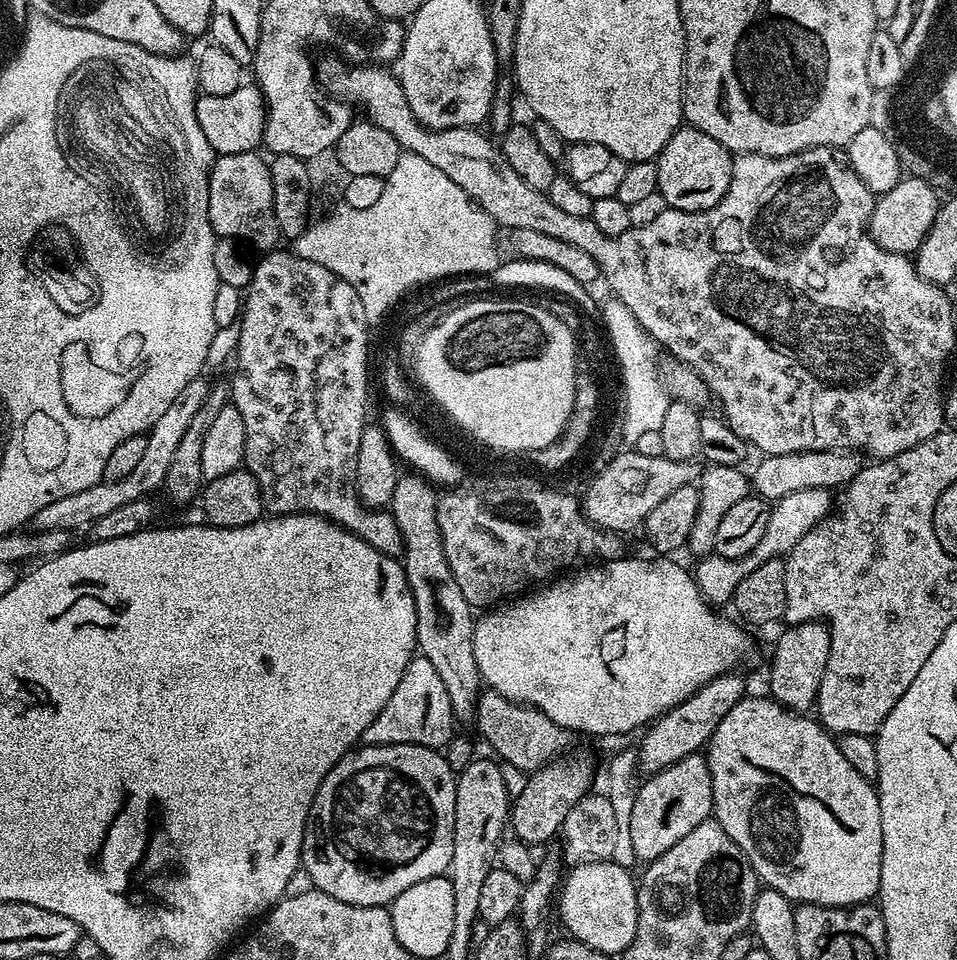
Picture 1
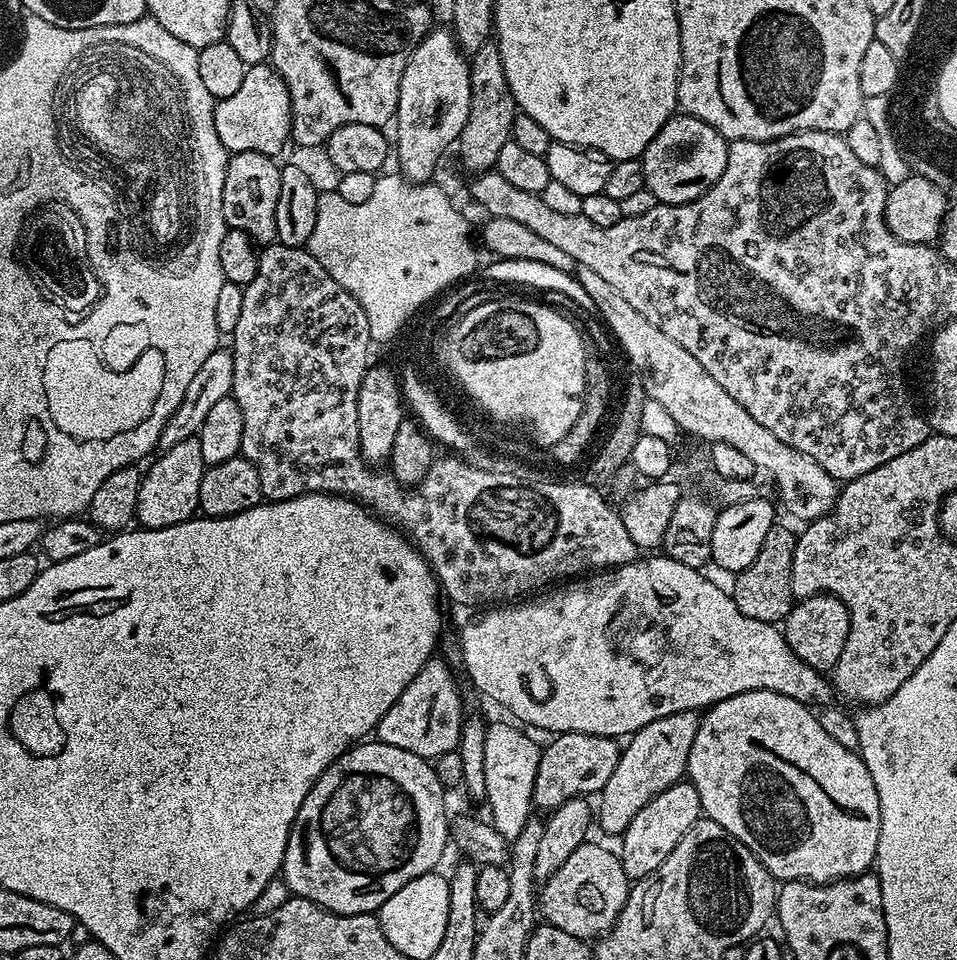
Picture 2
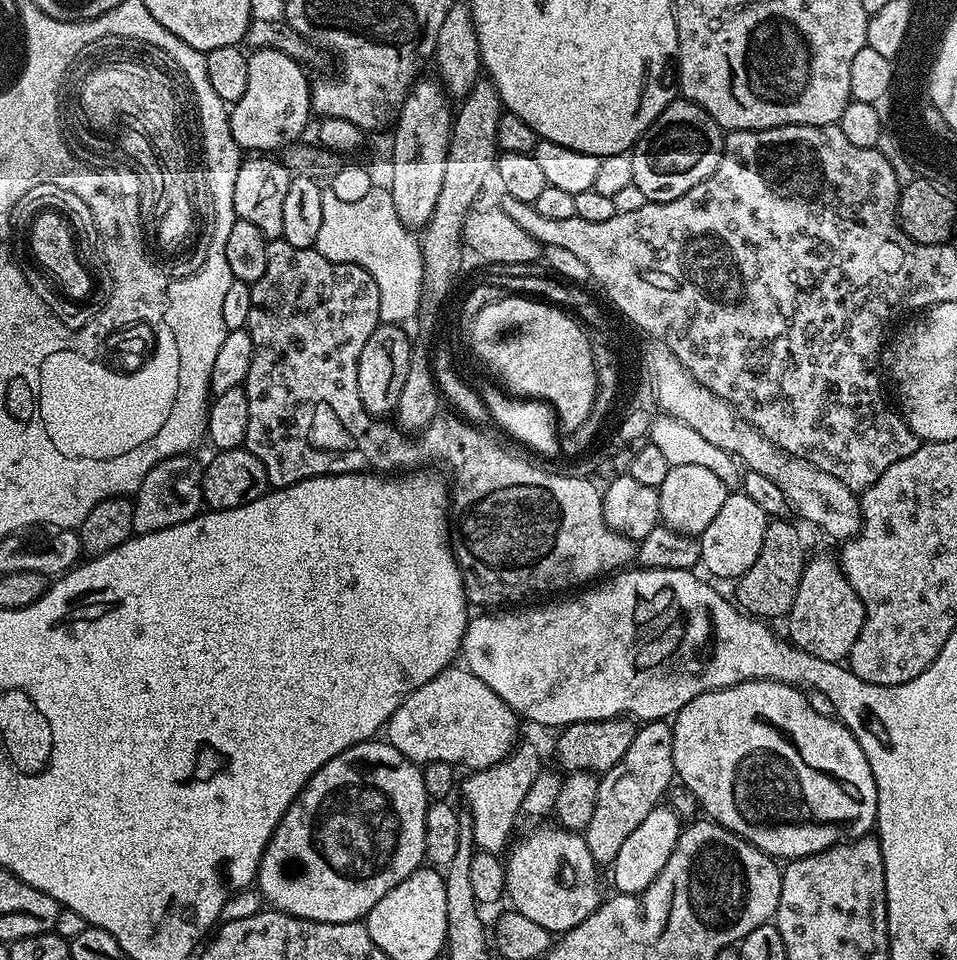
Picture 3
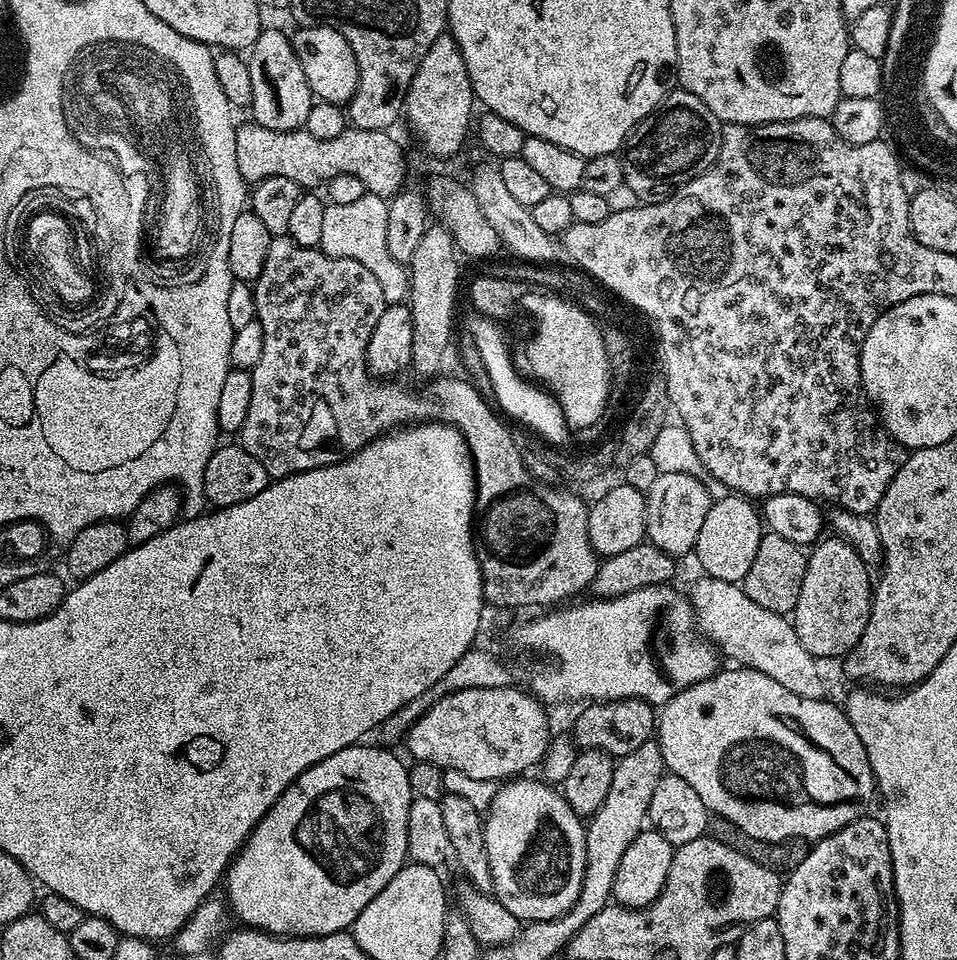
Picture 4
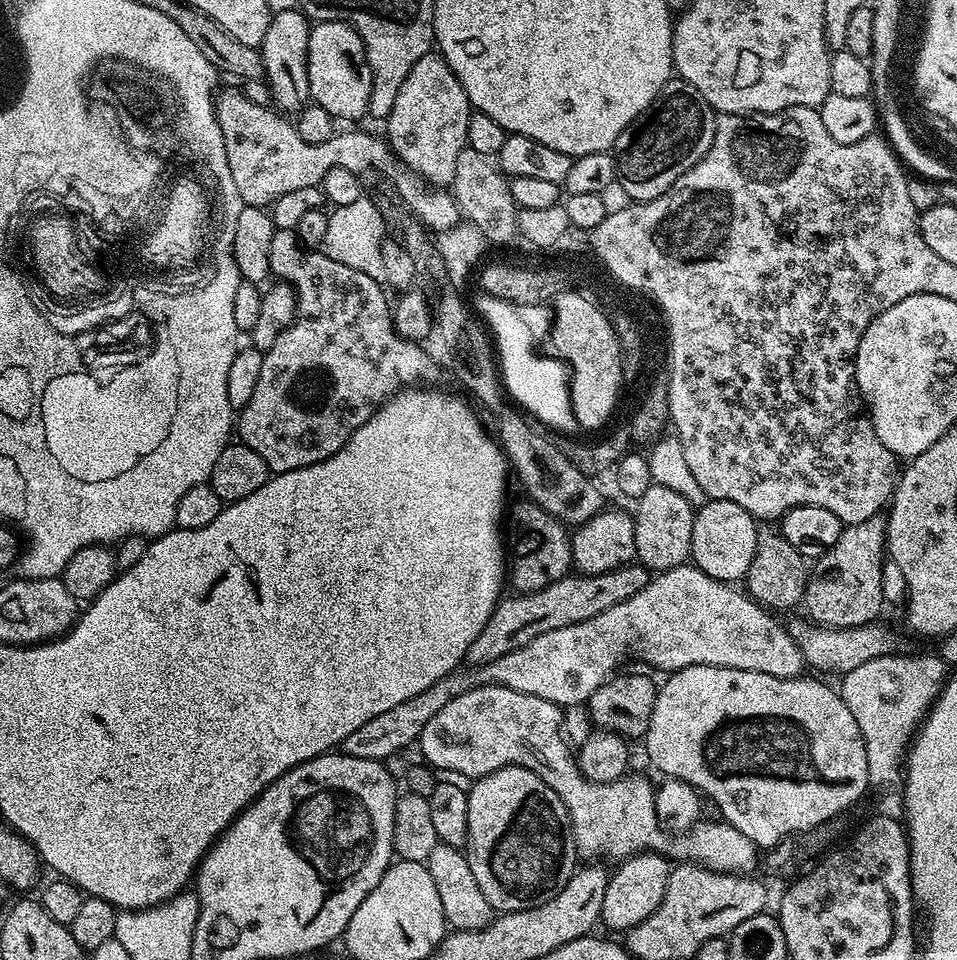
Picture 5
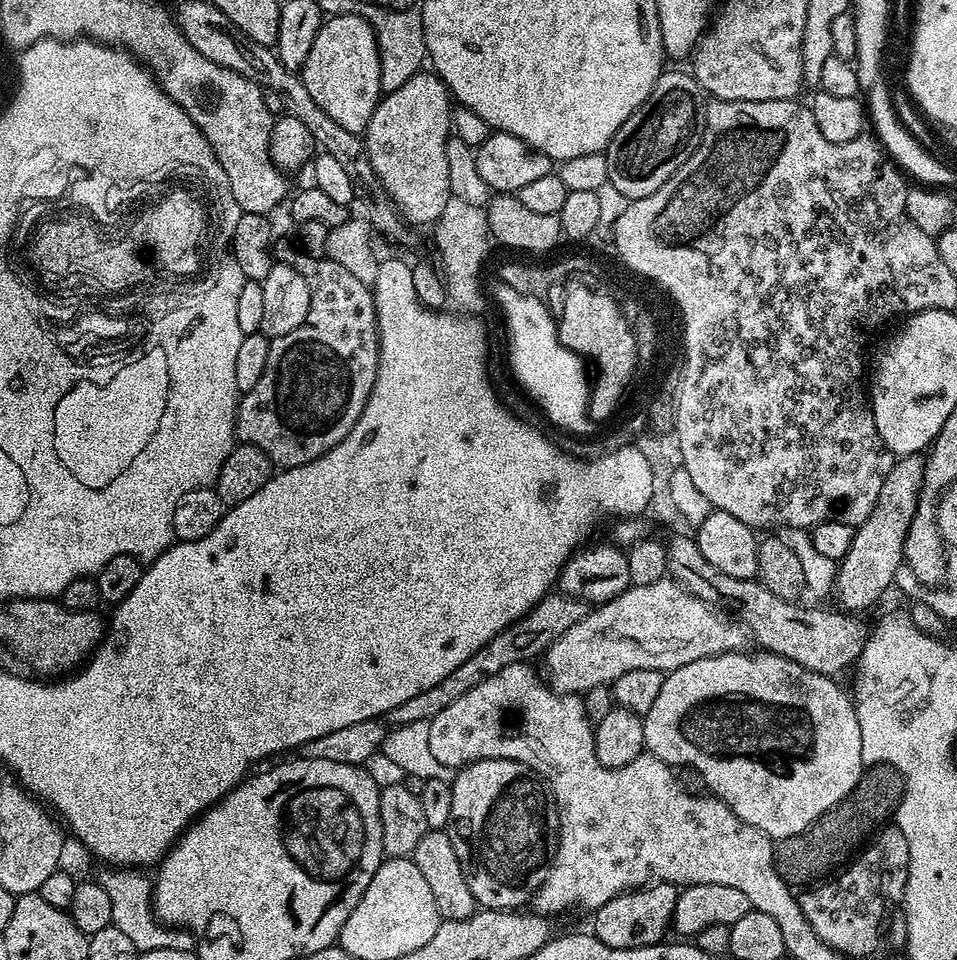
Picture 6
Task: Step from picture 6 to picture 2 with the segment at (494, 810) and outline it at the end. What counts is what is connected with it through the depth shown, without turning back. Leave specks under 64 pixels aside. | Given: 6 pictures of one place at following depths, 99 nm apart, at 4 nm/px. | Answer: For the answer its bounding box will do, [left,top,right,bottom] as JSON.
[538,843,626,942]

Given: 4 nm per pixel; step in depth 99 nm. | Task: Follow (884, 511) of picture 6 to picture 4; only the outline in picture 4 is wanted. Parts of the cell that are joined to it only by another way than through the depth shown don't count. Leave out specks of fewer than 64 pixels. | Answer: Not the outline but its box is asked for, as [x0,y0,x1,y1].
[790,538,874,658]

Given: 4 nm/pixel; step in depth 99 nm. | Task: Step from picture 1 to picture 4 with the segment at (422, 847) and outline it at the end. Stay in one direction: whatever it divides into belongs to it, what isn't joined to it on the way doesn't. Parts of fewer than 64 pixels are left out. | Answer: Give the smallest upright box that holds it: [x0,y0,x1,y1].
[226,742,413,936]

